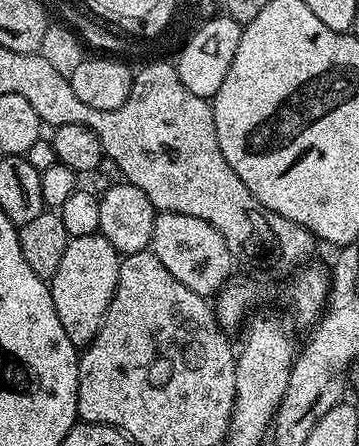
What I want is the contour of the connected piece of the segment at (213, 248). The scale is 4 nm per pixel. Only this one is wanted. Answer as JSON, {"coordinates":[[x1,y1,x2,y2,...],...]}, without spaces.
{"coordinates":[[167,210,155,213,152,224,152,240,149,249,154,255,184,284,184,288,192,288,192,292,203,296,217,295,218,291,231,281,230,262,232,255,224,236,208,224,208,220,200,220,196,216,184,216,180,212]]}

